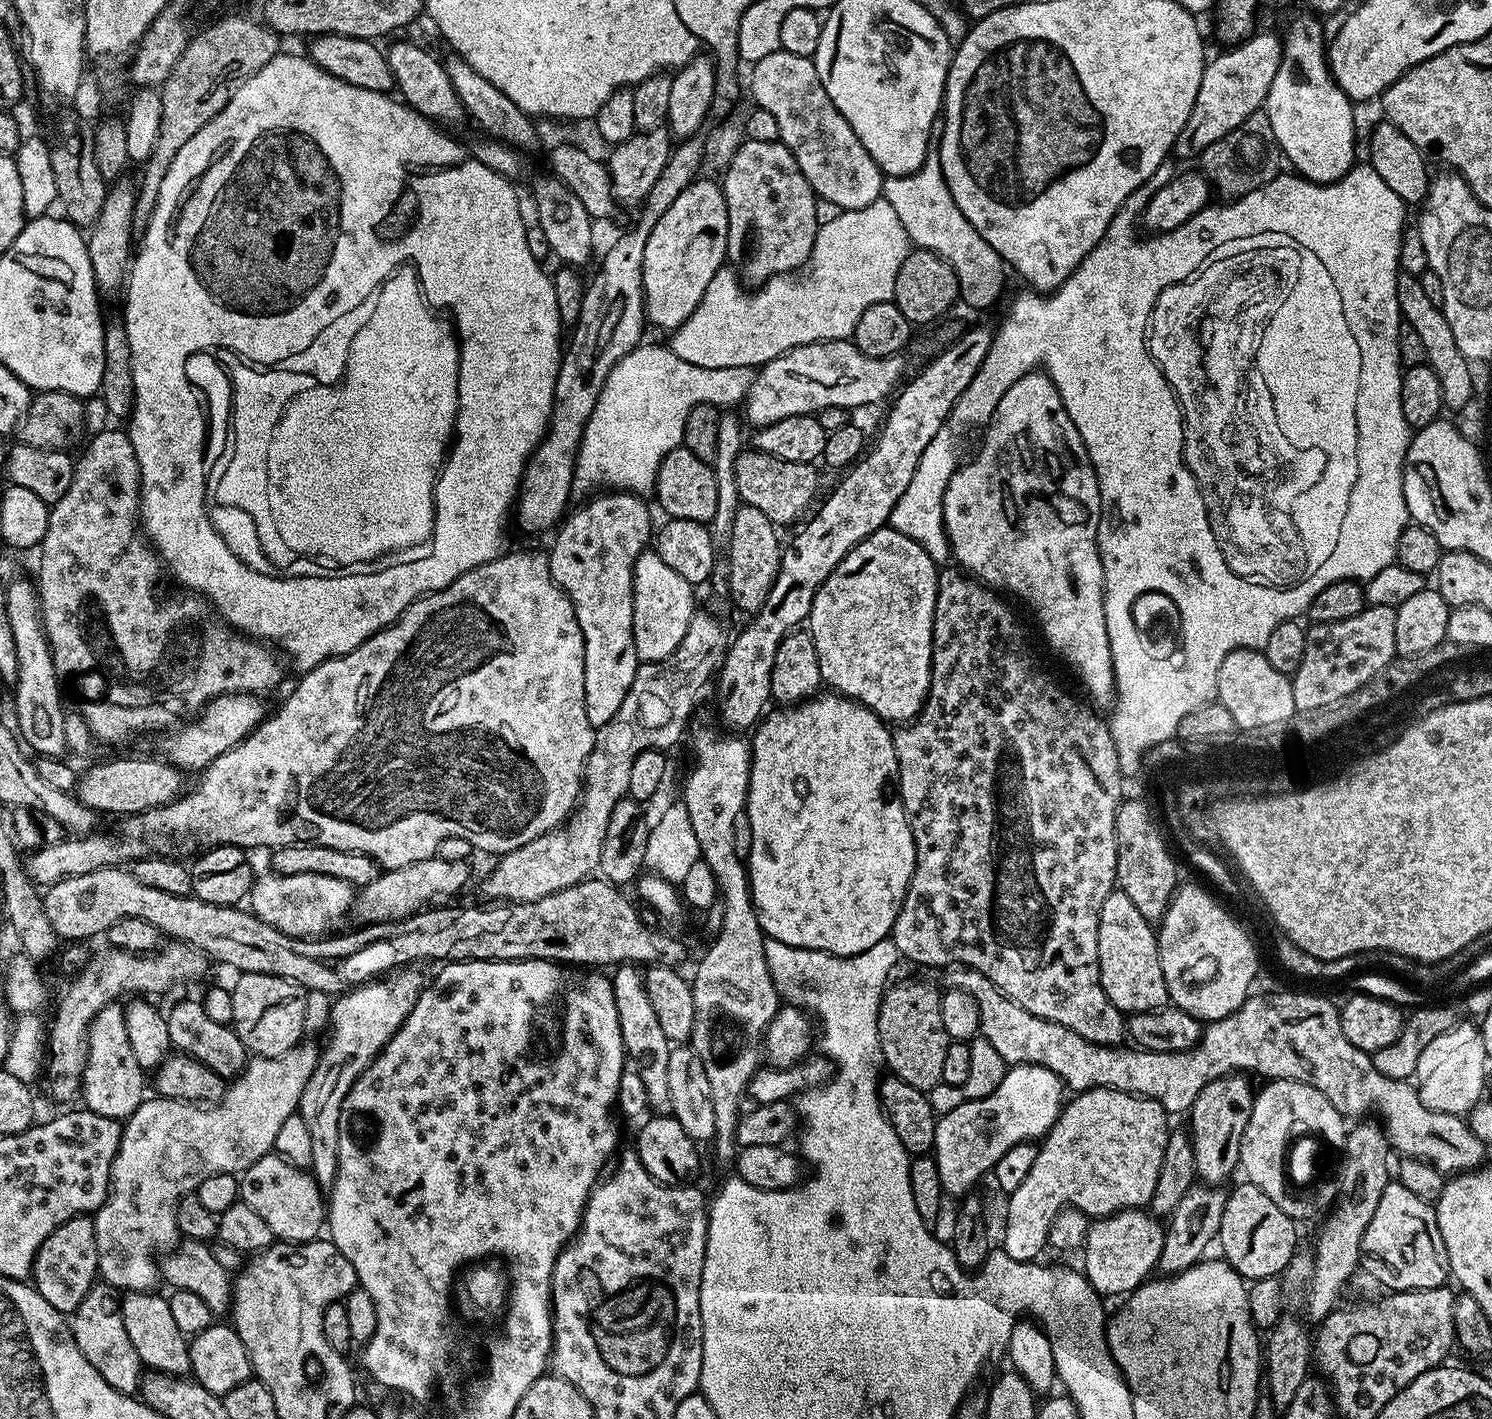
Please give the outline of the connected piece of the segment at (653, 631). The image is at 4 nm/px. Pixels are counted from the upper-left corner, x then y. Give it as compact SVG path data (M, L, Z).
M645 550L634 562L632 575L634 586L634 646L641 662L653 664L659 660L670 658L674 650L678 650L678 642L686 638L686 626L690 626L690 618L697 611L698 604L692 597L694 585L686 582L658 558L654 550Z

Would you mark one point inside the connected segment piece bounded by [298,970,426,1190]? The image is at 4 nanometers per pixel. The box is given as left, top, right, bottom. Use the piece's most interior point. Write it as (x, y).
(363, 1019)

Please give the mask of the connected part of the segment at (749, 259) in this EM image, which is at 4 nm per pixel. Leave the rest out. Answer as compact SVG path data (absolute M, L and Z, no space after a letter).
M745 139L723 172L722 187L728 211L726 260L731 267L736 269L736 275L745 285L760 286L777 274L792 274L803 269L811 260L814 250L814 238L818 227L818 219L816 220L818 197L812 191L810 182L806 182L792 151L779 140L754 142Z

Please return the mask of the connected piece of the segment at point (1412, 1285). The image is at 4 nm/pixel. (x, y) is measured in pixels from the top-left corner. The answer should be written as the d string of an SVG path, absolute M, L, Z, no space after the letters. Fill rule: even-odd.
M1398 1182L1388 1183L1386 1190L1382 1190L1382 1198L1378 1198L1378 1206L1370 1218L1370 1226L1366 1226L1366 1234L1362 1234L1360 1268L1368 1271L1382 1287L1388 1288L1384 1290L1392 1292L1421 1292L1424 1288L1445 1287L1450 1276L1448 1255L1446 1242L1442 1242L1442 1230L1438 1230L1435 1207L1418 1198L1418 1194L1406 1190L1406 1186Z

